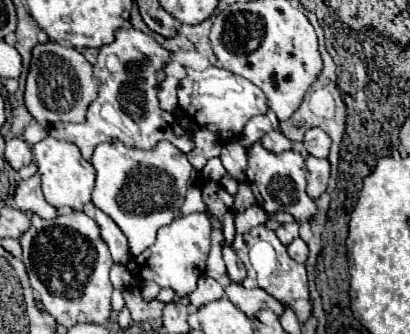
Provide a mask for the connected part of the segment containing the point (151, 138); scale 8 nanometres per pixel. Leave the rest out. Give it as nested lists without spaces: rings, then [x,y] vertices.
[[[119,28],[115,32],[115,40],[101,46],[97,64],[93,66],[93,74],[99,78],[99,96],[89,104],[87,120],[81,124],[57,122],[49,128],[49,136],[75,144],[85,160],[91,158],[97,144],[113,140],[123,142],[127,148],[143,150],[151,150],[157,146],[157,142],[169,140],[179,146],[181,152],[189,152],[193,148],[191,138],[181,132],[179,126],[169,122],[169,118],[175,116],[163,112],[157,102],[155,86],[163,80],[163,64],[169,60],[169,52],[161,48],[151,36],[135,28]]]

